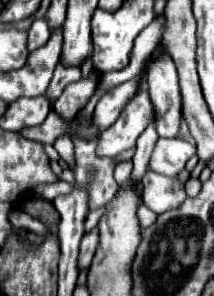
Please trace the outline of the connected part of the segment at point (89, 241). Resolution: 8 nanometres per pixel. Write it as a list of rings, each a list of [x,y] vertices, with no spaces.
[[[94,228],[90,234],[84,236],[82,244],[80,244],[80,254],[78,254],[78,270],[84,270],[90,266],[94,252],[96,252],[96,244],[98,244],[98,228]]]

